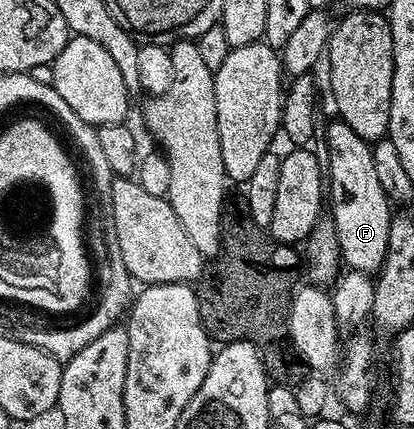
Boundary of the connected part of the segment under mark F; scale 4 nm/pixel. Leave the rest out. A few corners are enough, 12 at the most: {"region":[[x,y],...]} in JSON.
{"region":[[326,128],[328,216],[351,272],[377,273],[392,205],[372,146]]}

